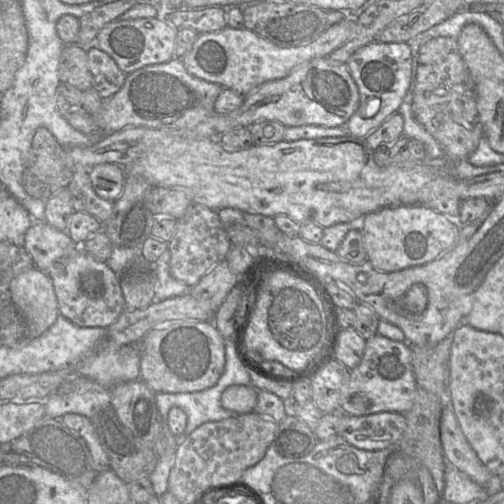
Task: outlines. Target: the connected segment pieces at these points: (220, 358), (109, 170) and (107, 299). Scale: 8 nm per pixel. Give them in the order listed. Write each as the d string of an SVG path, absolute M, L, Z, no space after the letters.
M178 320L150 330L139 343L140 379L154 393L198 392L216 384L225 367L225 339L212 321Z
M111 163L97 164L89 169L89 177L95 193L110 201L121 195L125 181L125 169Z
M81 248L68 258L62 274L50 277L59 314L77 326L107 328L125 310L119 275L106 262L96 259Z

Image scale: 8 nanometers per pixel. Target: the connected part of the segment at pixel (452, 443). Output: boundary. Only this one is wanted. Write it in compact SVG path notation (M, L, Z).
M445 405L442 409L440 439L448 464L455 466L481 487L494 489L496 478L470 446L450 405Z

